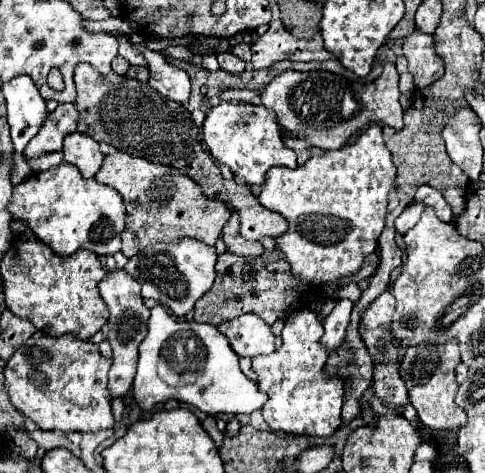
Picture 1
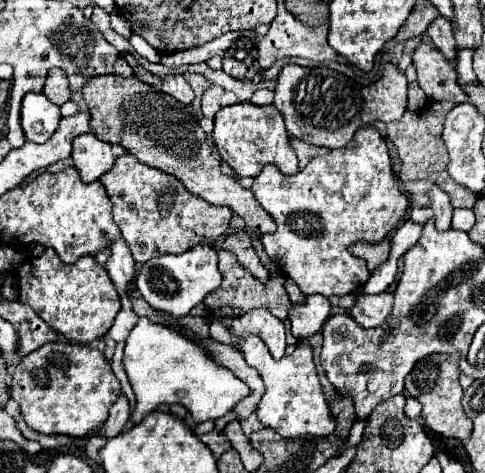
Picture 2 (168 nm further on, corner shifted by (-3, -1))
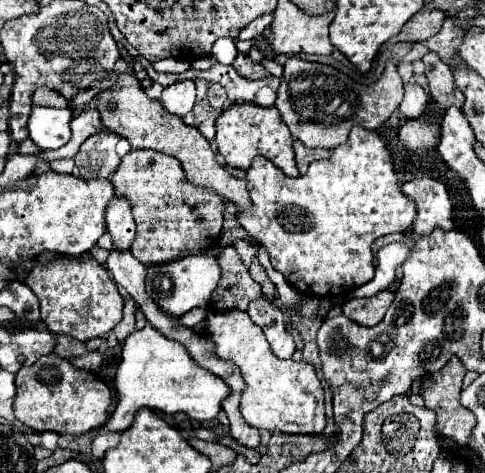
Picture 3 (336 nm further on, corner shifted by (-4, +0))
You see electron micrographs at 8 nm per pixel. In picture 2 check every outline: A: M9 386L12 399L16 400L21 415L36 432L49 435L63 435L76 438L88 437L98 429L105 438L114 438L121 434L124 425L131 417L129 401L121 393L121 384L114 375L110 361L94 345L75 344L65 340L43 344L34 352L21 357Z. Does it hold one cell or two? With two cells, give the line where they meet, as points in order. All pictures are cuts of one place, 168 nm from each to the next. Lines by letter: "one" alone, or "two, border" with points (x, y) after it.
A: two, border (121, 393), (111, 403), (102, 428)

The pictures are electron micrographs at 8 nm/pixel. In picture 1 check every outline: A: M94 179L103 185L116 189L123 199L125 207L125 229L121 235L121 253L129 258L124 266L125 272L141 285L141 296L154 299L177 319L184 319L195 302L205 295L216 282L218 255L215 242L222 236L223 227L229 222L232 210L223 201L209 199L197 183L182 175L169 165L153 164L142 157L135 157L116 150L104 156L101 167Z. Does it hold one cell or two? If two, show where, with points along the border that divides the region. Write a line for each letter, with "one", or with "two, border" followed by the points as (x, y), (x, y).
A: two, border (214, 246), (196, 238), (185, 237), (177, 242), (151, 243), (129, 258)

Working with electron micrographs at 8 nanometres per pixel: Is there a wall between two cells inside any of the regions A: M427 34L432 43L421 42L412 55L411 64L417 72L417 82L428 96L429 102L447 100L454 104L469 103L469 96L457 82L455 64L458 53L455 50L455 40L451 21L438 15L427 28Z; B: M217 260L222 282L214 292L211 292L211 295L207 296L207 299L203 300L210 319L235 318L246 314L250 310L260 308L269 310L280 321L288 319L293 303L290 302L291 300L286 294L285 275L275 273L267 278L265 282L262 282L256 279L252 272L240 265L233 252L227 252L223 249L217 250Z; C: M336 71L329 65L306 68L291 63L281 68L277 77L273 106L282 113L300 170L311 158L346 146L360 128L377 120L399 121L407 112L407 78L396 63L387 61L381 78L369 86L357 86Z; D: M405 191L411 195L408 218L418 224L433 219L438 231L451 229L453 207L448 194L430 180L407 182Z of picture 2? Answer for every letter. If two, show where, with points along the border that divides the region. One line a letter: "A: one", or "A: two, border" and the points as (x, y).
A: two, border (433, 43), (443, 55), (454, 65)
B: one
C: two, border (290, 138), (293, 136), (310, 144), (329, 149)
D: one

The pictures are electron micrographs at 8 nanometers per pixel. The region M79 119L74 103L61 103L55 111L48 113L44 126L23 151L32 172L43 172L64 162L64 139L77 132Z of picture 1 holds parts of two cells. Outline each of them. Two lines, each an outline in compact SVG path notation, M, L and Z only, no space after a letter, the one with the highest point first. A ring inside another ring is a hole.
M74 103L59 104L55 111L48 113L44 126L25 146L24 159L31 160L47 153L62 152L65 137L77 132L79 119L79 111Z
M63 152L47 153L36 159L27 160L32 172L43 172L64 162Z

